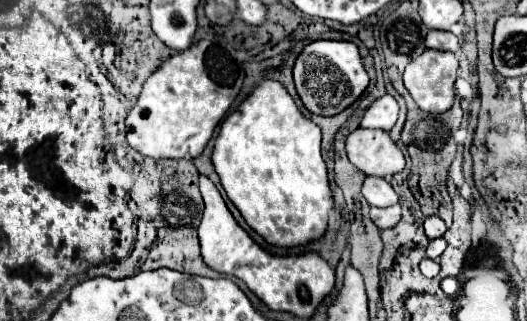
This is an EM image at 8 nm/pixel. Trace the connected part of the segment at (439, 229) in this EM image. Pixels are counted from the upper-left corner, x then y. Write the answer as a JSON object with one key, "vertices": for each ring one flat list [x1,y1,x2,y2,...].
{"vertices":[[427,217,425,219,425,233,429,239,435,239,435,237,441,237,445,233,445,223,439,219,439,217]]}

